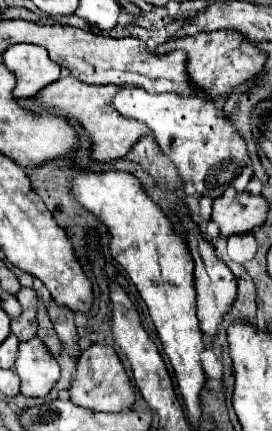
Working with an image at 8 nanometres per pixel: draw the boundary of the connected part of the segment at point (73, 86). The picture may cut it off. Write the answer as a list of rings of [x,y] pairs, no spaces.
[[[65,76],[65,78],[59,78],[59,80],[47,84],[47,88],[39,90],[35,100],[45,110],[69,116],[69,118],[77,120],[79,124],[83,124],[85,130],[89,132],[89,136],[93,138],[93,158],[95,160],[115,160],[115,158],[123,158],[139,142],[139,138],[151,134],[151,130],[143,122],[125,118],[115,110],[113,96],[119,90],[121,90],[119,84],[93,86],[93,84],[85,84],[85,82],[77,80],[75,76]]]

